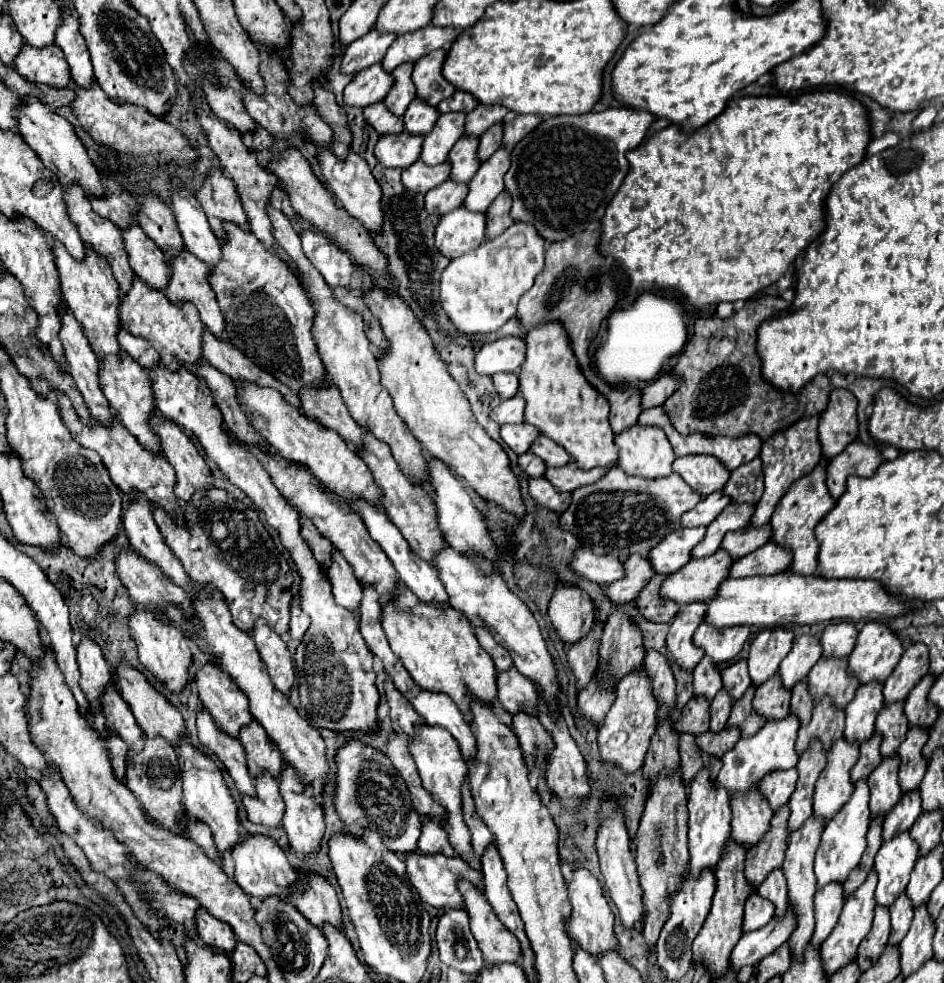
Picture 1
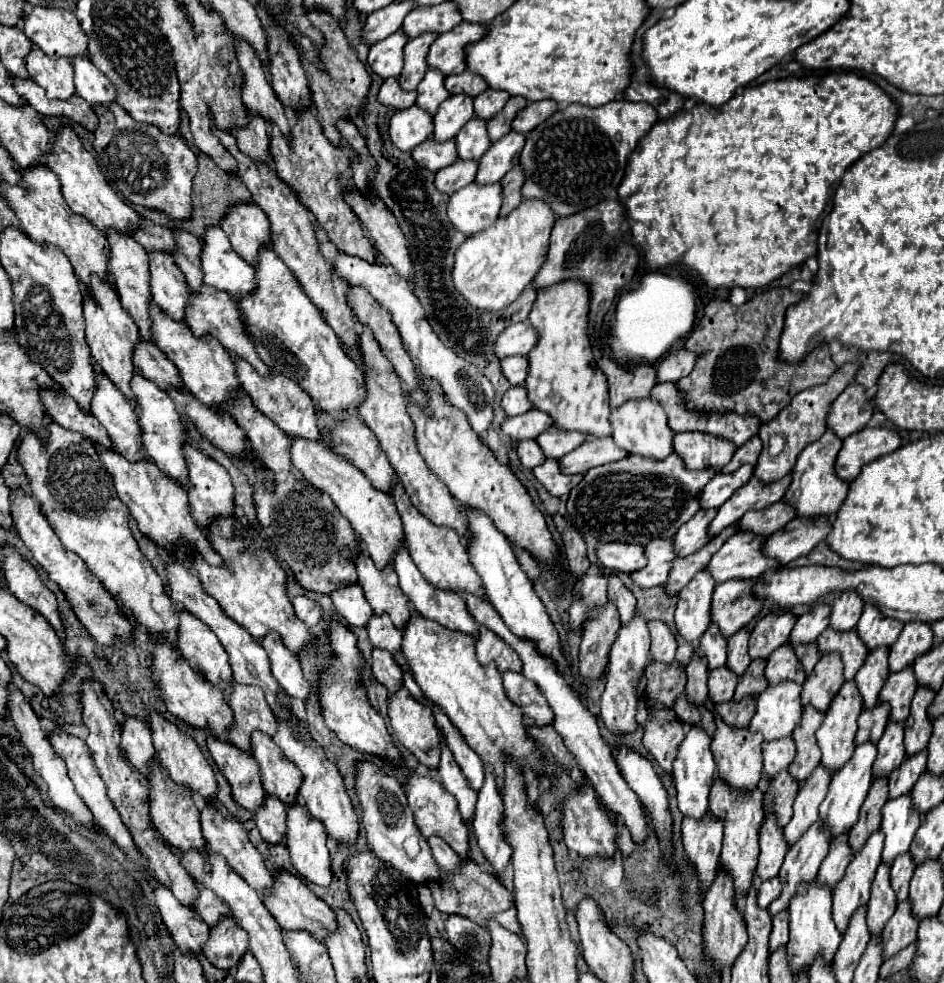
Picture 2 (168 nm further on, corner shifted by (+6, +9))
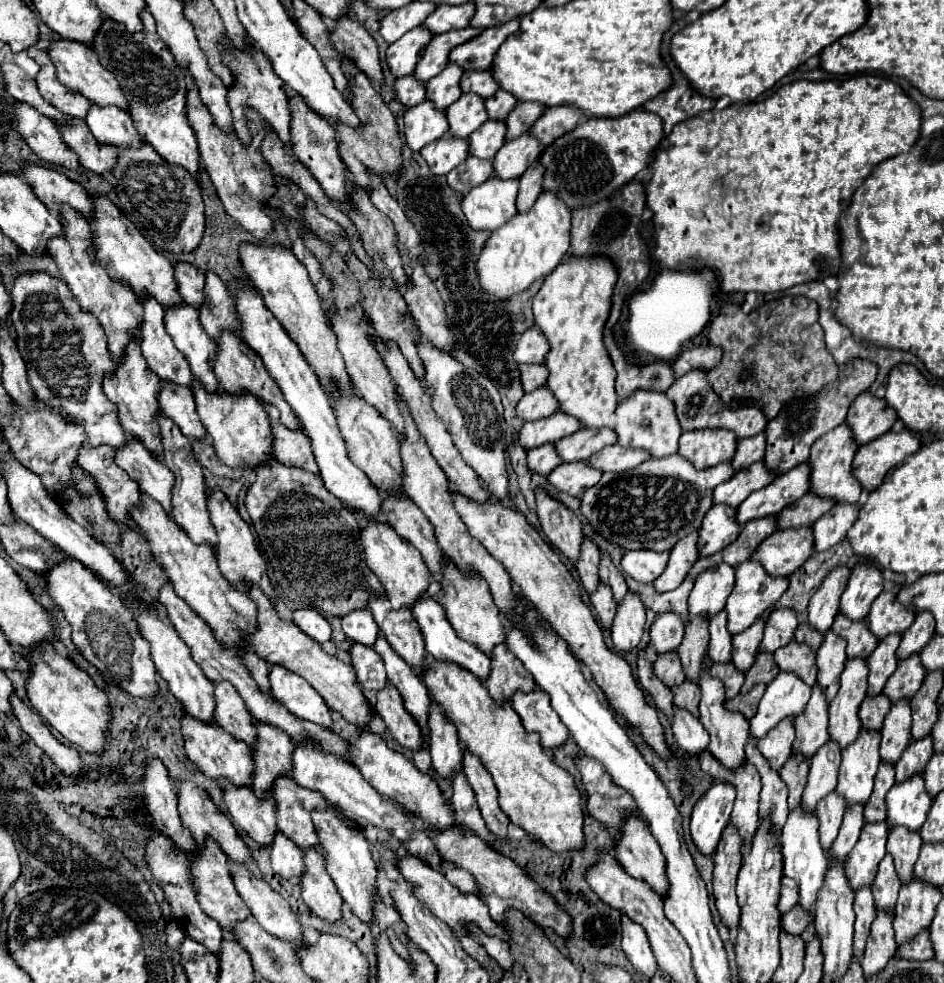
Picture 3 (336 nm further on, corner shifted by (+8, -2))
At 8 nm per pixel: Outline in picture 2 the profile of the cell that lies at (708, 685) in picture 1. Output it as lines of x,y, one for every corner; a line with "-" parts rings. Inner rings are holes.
710,624
708,630
702,634
698,644
698,654
708,658
708,668
720,668
726,664
726,638
720,634
716,624

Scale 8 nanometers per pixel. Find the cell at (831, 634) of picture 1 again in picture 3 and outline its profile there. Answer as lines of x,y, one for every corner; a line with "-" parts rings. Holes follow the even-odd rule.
858,565
840,599
840,613
852,621
862,621
872,601
882,593
882,575
874,565

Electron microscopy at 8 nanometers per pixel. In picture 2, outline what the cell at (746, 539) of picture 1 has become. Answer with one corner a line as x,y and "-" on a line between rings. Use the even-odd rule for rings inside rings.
776,502
762,510
752,510
746,516
742,516
740,526
742,530
750,530
758,536
772,536
774,532
782,530
790,520
794,520
798,514
790,504

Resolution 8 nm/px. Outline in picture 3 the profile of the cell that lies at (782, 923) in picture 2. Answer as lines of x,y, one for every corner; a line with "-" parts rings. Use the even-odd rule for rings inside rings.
794,907
792,911
784,913
780,921
782,921
782,931
786,931
790,935
800,935
812,923
812,917
804,909
796,911
796,907

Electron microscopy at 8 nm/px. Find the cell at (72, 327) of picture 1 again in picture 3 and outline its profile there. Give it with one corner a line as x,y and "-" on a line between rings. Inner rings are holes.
130,437
128,445
118,447
114,461
140,485
144,493
156,499
170,513
172,473
140,439

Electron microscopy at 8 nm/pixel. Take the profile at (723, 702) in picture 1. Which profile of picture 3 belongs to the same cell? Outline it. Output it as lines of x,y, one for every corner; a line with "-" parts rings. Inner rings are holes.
720,663
710,667
710,675
720,679
726,689
726,699
732,699
738,695
740,687
744,685
744,673
740,673
732,663

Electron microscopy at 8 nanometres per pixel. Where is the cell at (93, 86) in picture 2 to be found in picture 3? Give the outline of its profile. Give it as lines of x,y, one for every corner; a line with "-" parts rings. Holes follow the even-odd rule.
92,103
86,115
86,123
100,143
136,147
142,141
132,125
130,115
120,107
96,107

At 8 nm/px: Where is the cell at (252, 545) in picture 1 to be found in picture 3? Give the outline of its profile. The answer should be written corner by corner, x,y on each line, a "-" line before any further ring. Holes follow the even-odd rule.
246,585
246,587
248,587
252,601
258,607
258,627
254,633
246,635
250,649
256,651
262,659
266,659
270,663
282,663
290,671
294,671
296,675
304,677
324,697
328,707
338,711
346,721
350,721
362,729
368,727
372,721
372,709
370,709
370,703
366,701
366,697
356,681
352,667
342,663
334,655
326,653
314,639
310,639
306,633
302,633
292,621
280,619
272,601
264,595
264,591
260,591
258,587
250,587
250,585

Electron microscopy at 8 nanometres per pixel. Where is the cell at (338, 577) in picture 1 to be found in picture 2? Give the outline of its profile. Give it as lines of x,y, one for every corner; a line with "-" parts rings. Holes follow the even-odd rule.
358,584
346,586
346,588
338,588
332,594
332,602
336,606
336,612
352,626
358,628
366,628
368,620
372,618
372,608
366,602
366,598
362,596
362,588

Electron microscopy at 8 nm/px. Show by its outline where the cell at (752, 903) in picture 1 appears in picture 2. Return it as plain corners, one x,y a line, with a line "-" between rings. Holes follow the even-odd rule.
774,876
774,878
766,880
766,882
762,882
762,886
758,890
758,904
760,904
760,908
768,908
780,896
780,892
782,892
780,876

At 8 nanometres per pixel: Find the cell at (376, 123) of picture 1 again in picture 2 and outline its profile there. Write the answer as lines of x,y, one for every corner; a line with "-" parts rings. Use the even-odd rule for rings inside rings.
388,78
382,88
380,88
380,94
378,94
378,100
390,108
396,108
396,110
402,110
402,108
408,108
416,102
416,96
418,92
416,90
402,90
400,84
398,84
398,78

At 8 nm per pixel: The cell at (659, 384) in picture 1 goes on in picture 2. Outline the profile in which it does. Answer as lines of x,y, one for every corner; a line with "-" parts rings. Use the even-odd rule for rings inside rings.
686,348
670,352
658,364
658,382
678,382
680,378
692,372
696,360
698,360
698,354

